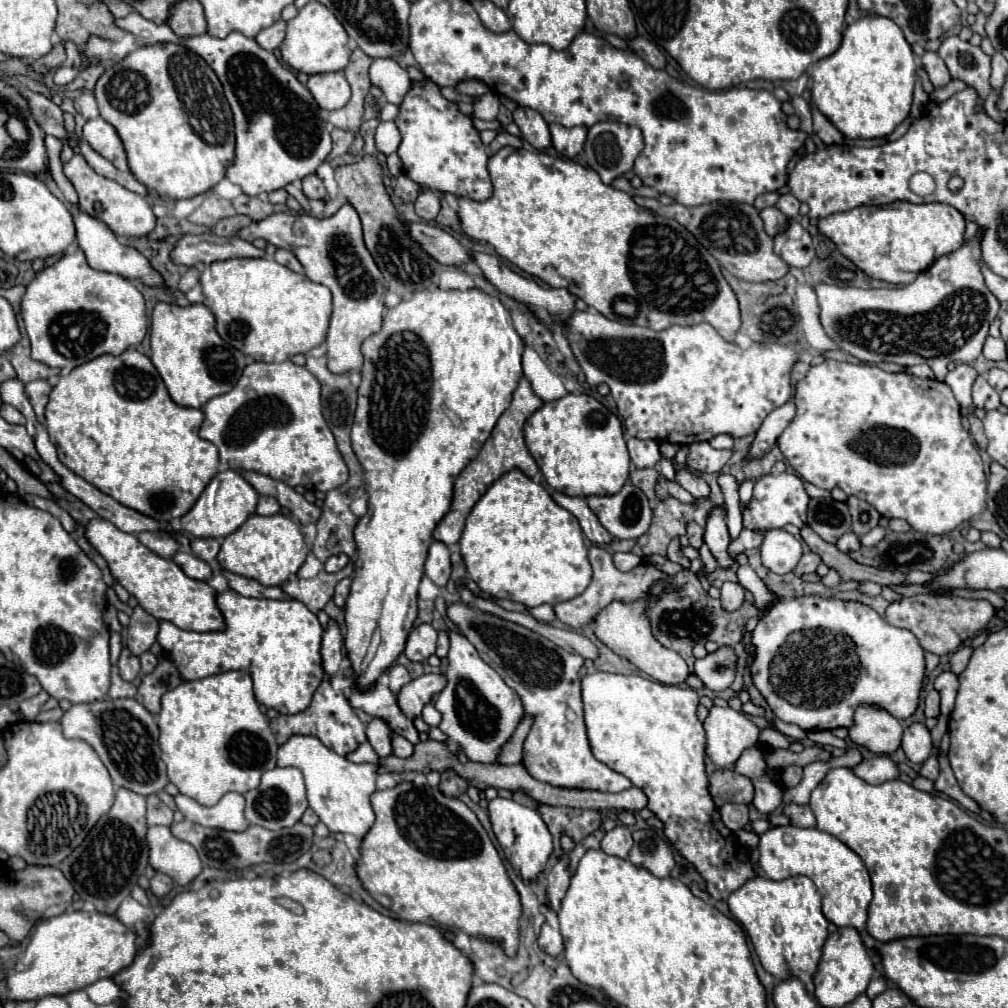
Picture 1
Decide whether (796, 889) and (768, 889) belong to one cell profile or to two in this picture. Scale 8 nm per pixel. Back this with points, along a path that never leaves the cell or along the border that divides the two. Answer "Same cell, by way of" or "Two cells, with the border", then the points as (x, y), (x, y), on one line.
Same cell, by way of (782, 893)

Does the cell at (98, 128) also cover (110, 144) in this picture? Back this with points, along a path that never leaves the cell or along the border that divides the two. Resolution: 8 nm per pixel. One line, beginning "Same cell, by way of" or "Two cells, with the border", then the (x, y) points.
Same cell, by way of (102, 138)

